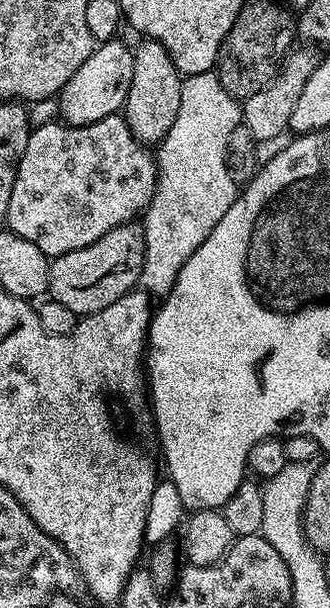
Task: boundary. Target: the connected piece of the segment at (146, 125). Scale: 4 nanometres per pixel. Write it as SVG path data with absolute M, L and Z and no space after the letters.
M145 38L140 42L144 43L134 47L134 81L130 81L130 93L123 105L122 117L141 143L156 145L166 137L170 125L174 125L174 117L178 117L184 79L168 50L157 39Z

